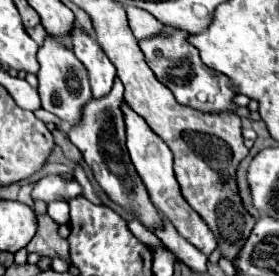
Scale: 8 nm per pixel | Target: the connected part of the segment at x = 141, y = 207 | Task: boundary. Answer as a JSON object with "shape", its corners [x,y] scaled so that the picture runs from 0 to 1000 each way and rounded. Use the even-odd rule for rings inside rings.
{"shape":[[[427,293],[405,301],[391,351],[326,359],[305,380],[297,438],[247,467],[247,504],[297,554],[297,576],[333,620],[341,656],[391,707],[398,728],[462,764],[513,822],[548,837],[584,830],[584,793],[556,757],[556,743],[534,728],[534,699],[520,699],[520,670],[505,670],[505,641],[491,641],[477,591],[462,583],[462,554],[448,533],[448,453],[441,453],[434,373],[441,373],[441,308]]]}

